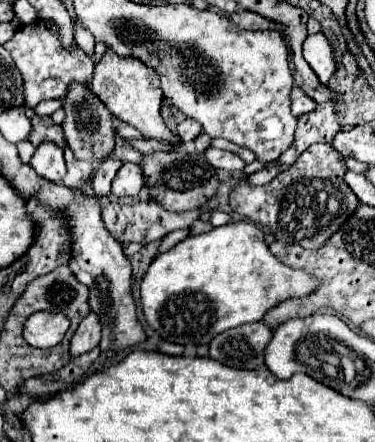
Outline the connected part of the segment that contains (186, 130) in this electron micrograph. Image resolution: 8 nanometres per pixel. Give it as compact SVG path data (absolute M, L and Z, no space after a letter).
M185 118L181 124L177 124L177 136L179 136L183 142L191 142L199 132L201 132L201 126L199 126L195 120Z

